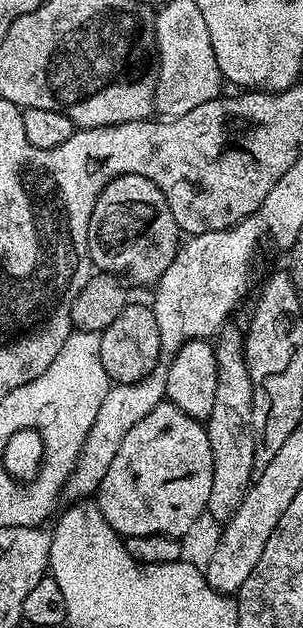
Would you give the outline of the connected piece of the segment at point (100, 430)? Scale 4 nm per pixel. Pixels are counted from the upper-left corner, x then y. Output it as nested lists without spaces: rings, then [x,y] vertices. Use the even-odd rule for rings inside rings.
[[[159,364],[144,380],[132,384],[111,385],[108,396],[104,396],[104,404],[100,404],[100,412],[96,412],[96,420],[84,440],[82,455],[78,457],[78,463],[70,478],[66,482],[65,497],[70,500],[86,500],[97,495],[100,484],[104,480],[112,460],[116,457],[116,451],[120,449],[120,443],[124,436],[135,424],[140,424],[152,408],[156,408],[166,398],[166,366]]]

